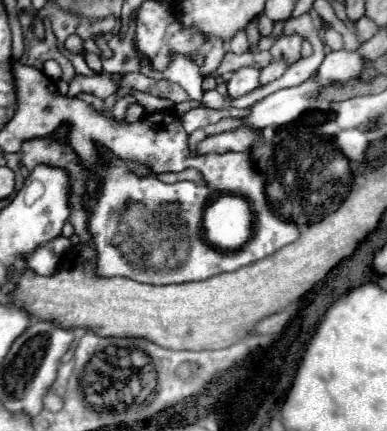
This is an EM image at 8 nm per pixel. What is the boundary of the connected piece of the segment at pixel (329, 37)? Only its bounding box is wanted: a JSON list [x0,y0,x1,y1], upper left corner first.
[324,27,342,49]

